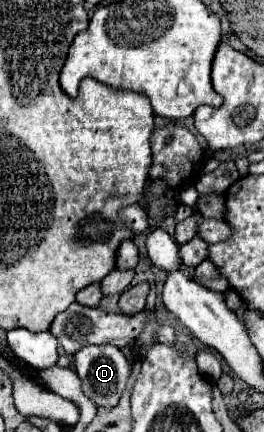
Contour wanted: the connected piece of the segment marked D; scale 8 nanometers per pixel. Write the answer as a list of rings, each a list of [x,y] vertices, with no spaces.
[[[106,344],[106,346],[86,346],[74,354],[74,368],[78,378],[82,380],[82,392],[100,408],[114,408],[124,394],[128,376],[132,374],[132,364],[122,354],[120,348]]]

